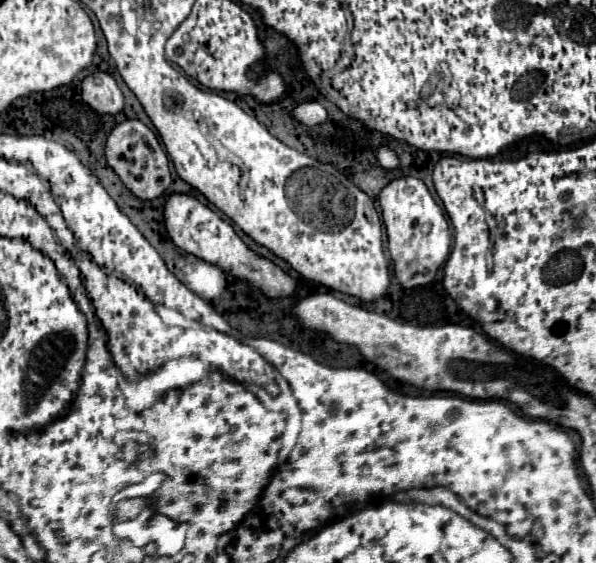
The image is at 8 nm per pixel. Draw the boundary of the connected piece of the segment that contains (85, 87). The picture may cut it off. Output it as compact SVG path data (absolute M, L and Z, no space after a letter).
M99 69L81 81L81 97L97 113L117 115L123 109L123 93L117 81Z

